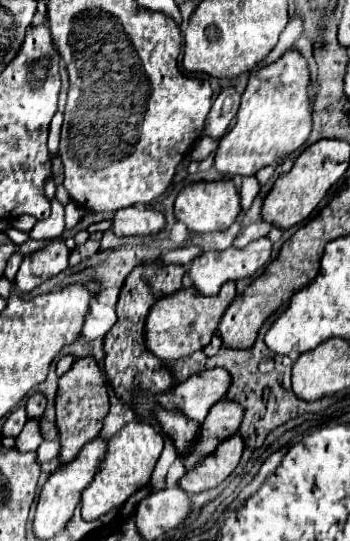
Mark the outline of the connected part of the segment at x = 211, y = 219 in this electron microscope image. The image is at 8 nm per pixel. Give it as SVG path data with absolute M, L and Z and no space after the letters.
M228 177L220 179L220 181L190 183L178 193L176 203L174 203L176 219L184 221L188 225L188 229L192 229L196 233L210 233L210 231L228 229L234 223L238 213L240 213L238 189L234 187L232 181L228 181Z

